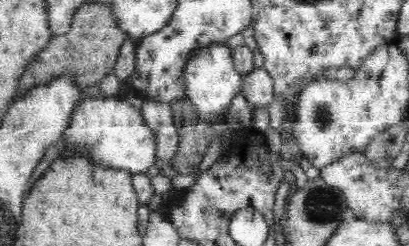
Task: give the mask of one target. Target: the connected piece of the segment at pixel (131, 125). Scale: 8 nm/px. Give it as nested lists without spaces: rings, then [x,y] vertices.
[[[91,97],[80,100],[72,108],[68,123],[68,127],[61,133],[62,138],[58,137],[58,140],[53,142],[56,144],[62,140],[60,156],[68,156],[74,160],[82,159],[92,166],[114,168],[114,171],[128,171],[129,173],[146,173],[147,169],[154,165],[156,149],[153,131],[142,121],[140,109],[126,103],[122,98]]]

